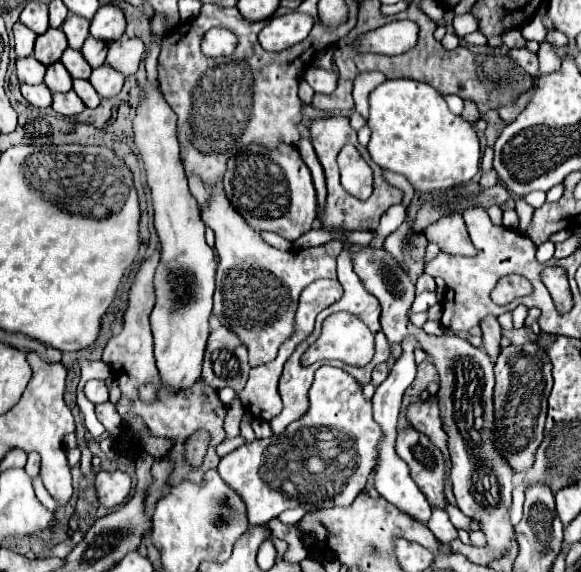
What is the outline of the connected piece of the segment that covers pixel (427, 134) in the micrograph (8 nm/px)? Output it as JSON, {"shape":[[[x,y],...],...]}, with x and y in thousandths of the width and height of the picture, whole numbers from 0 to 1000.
{"shape":[[[664,140],[637,164],[637,203],[633,220],[640,231],[633,266],[640,280],[671,297],[695,304],[716,336],[747,336],[747,332],[771,332],[778,325],[799,322],[816,311],[826,297],[826,252],[812,217],[795,210],[792,203],[771,192],[761,164],[747,157],[740,147],[719,140]]]}

